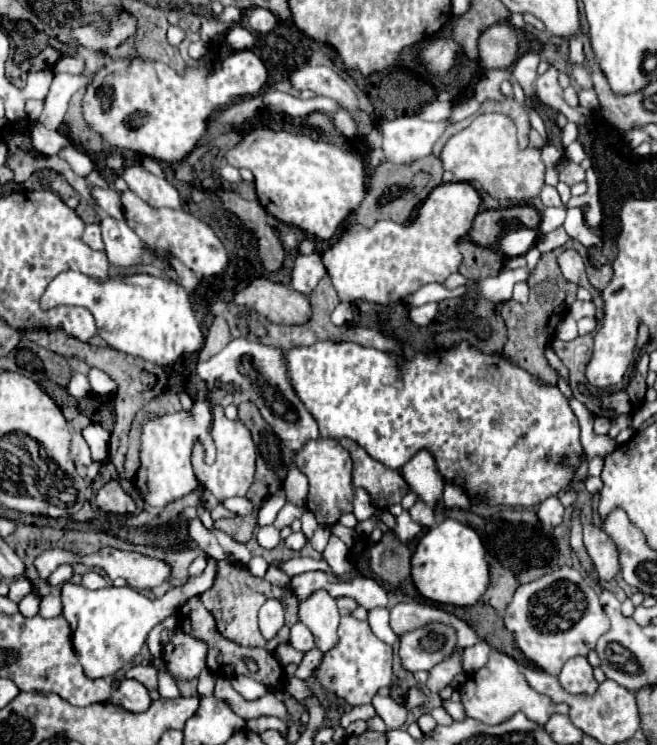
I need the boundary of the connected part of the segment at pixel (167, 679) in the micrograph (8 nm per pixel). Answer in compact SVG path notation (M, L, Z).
M161 672L159 674L159 694L161 694L161 698L179 698L181 696L181 692L179 692L179 688L177 688L177 680L173 678L173 676L167 676L167 672Z

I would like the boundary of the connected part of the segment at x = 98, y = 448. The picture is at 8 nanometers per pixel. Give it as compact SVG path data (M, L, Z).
M89 424L87 428L81 430L83 438L87 440L89 448L91 448L91 456L93 460L107 460L109 454L109 432L101 426L101 424Z

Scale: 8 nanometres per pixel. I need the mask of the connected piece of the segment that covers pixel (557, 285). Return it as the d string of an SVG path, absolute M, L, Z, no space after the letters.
M561 248L551 250L541 254L535 270L529 274L529 302L525 304L517 304L517 302L503 302L501 308L501 316L507 324L507 344L503 348L503 354L517 366L525 368L529 374L537 376L539 382L543 384L557 384L557 372L547 364L545 358L545 348L549 346L551 338L555 336L555 328L559 324L559 320L563 320L563 316L567 314L567 308L571 302L575 302L575 292L577 286L567 282L561 274L561 270L557 268L557 258L561 254Z

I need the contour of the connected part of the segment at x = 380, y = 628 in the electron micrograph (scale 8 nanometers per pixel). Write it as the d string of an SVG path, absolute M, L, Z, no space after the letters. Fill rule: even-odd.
M371 608L371 610L367 612L367 622L369 622L369 626L371 626L371 632L373 632L379 640L383 640L383 642L387 642L387 644L393 644L393 642L397 640L395 632L393 632L391 626L389 626L389 610L387 610L387 608Z

